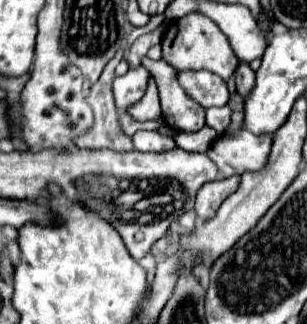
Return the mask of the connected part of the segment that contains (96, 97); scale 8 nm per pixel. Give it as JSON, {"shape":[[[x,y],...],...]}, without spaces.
{"shape":[[[120,49],[114,55],[114,59],[110,59],[110,63],[104,67],[100,79],[92,85],[90,93],[86,95],[86,103],[94,111],[94,123],[86,133],[82,133],[74,139],[74,143],[78,147],[112,149],[112,151],[134,149],[132,139],[128,135],[124,135],[124,131],[120,129],[120,123],[118,123],[120,111],[114,105],[114,95],[112,95],[114,69],[116,69],[118,61],[122,59],[122,53],[124,53],[124,49]]]}

